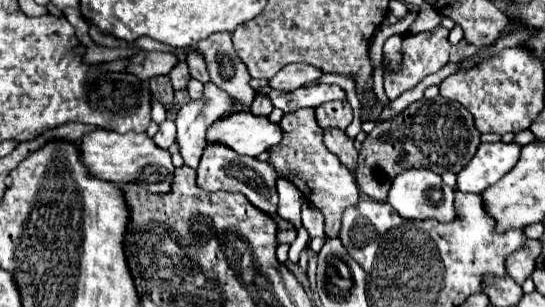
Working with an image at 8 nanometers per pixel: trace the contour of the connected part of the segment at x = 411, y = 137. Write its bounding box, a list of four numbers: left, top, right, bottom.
[356,99,480,201]

